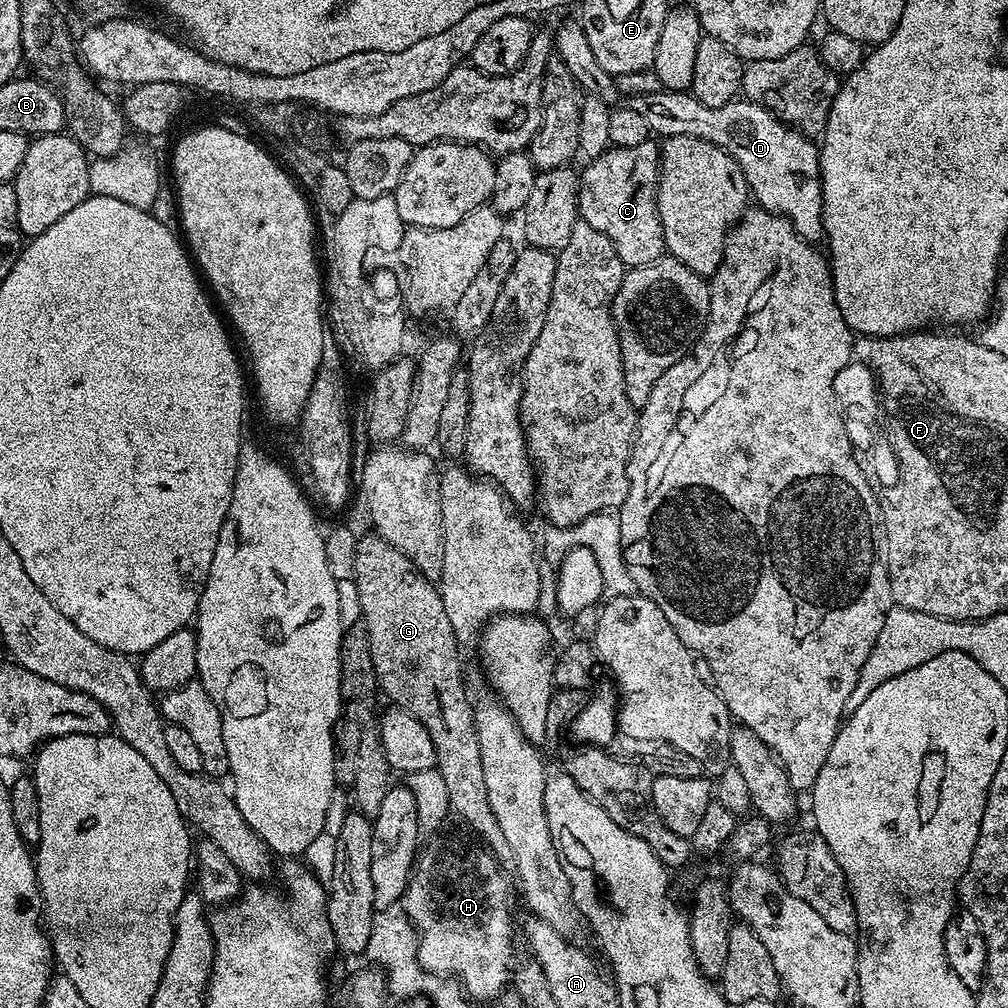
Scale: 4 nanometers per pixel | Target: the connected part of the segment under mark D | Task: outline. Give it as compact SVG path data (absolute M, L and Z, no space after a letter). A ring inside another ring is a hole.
M661 90L654 94L629 96L626 100L626 107L636 111L646 122L649 133L655 134L657 137L693 136L699 140L709 140L714 146L718 146L726 154L730 154L730 158L734 158L734 162L738 162L751 195L761 207L776 216L785 216L803 240L816 242L823 237L820 149L803 132L798 132L796 129L788 127L787 124L783 124L770 110L766 110L760 104L747 98L731 100L726 102L726 106L702 106L702 102L698 102L698 98L694 98L691 91L669 92L667 90Z

